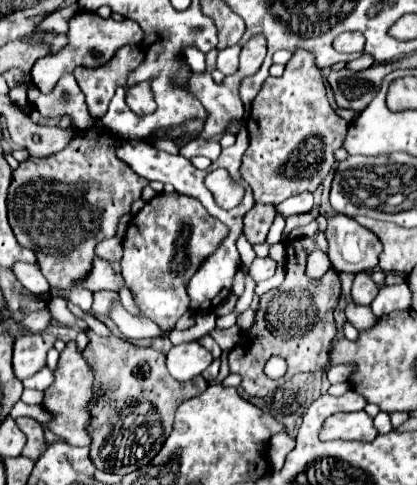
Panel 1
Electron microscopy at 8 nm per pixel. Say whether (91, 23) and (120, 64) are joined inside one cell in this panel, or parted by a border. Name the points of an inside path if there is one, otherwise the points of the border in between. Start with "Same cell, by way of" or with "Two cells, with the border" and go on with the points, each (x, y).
Two cells, with the border (73, 74), (74, 70), (80, 66), (86, 68), (105, 66), (114, 57), (114, 54), (117, 54), (118, 50), (124, 46), (140, 46)

